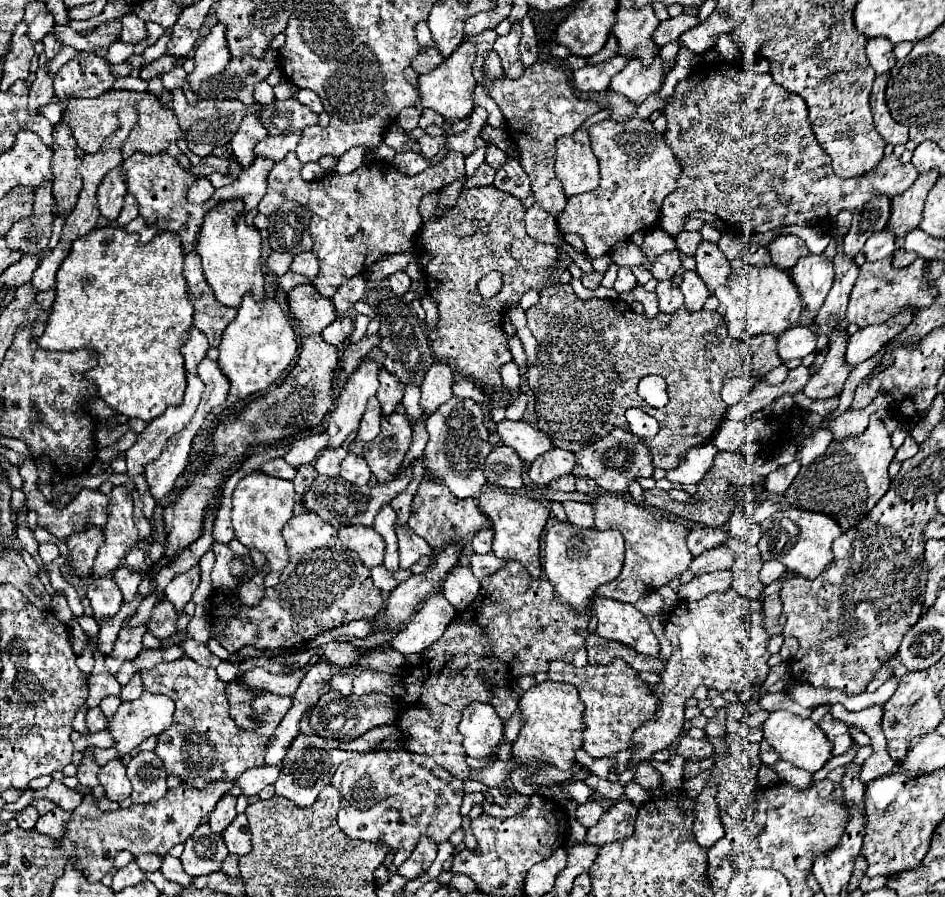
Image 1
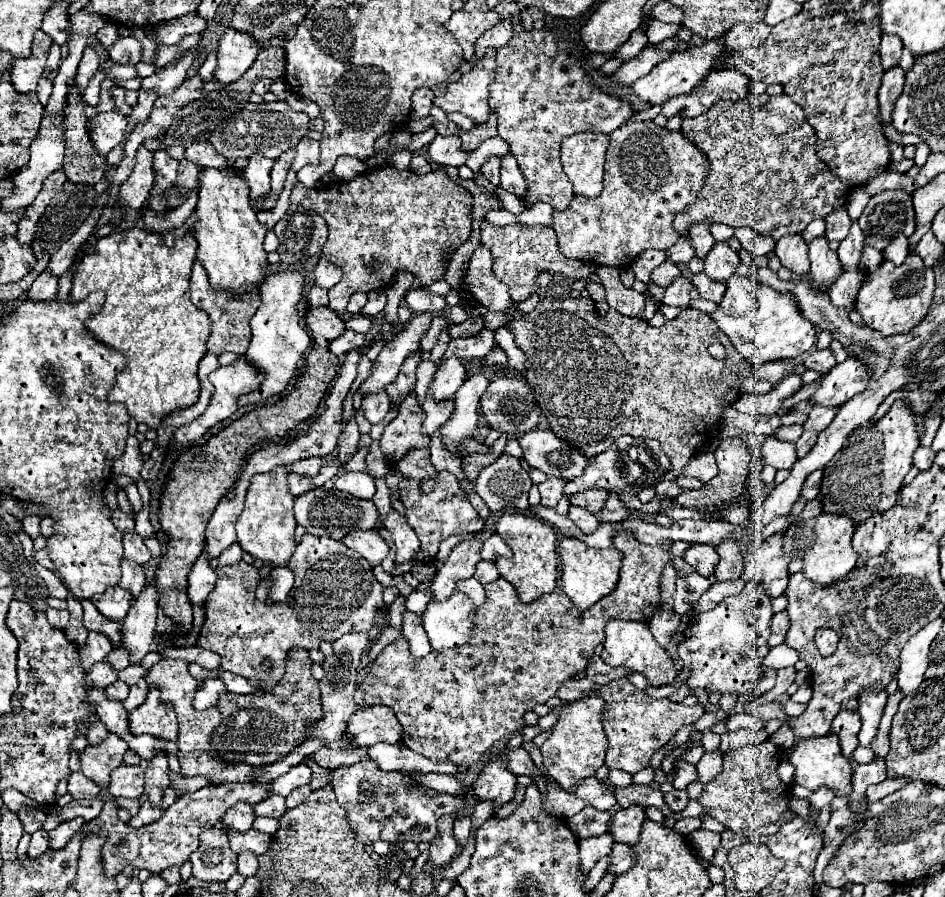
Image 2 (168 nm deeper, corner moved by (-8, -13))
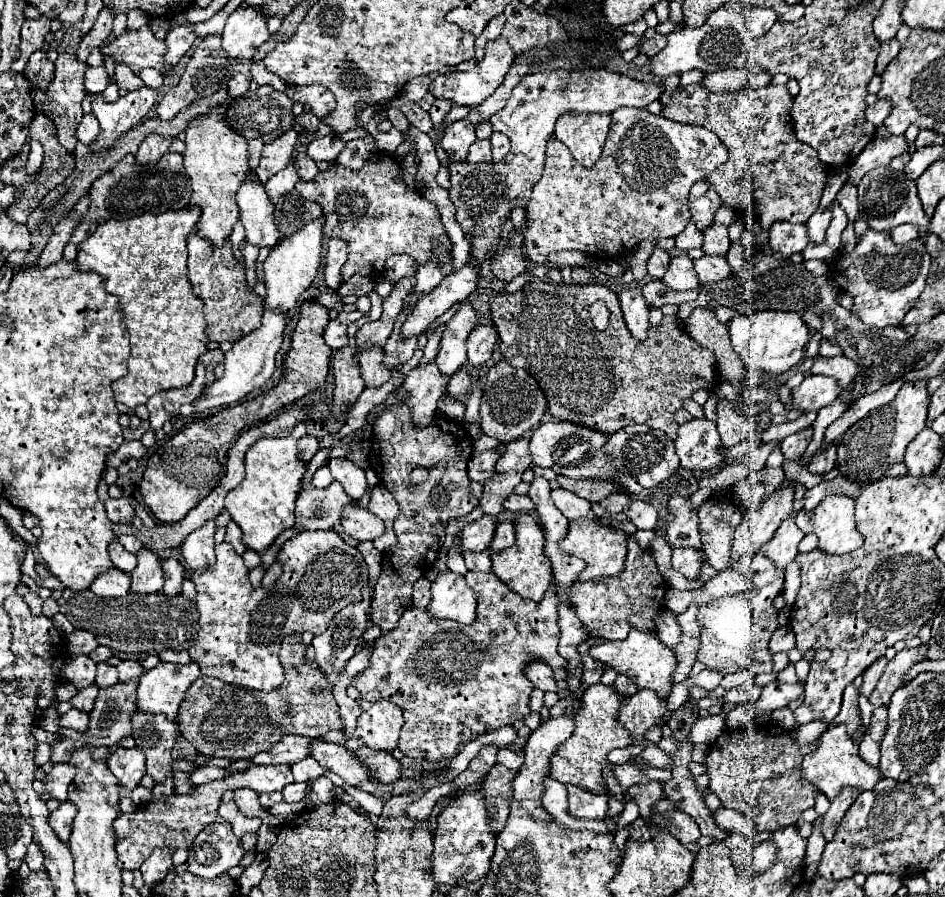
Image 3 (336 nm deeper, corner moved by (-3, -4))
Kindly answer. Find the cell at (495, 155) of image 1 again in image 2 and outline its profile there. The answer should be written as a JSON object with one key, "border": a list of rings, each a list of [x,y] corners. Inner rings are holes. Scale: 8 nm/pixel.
{"border":[[[492,156],[484,162],[484,166],[480,168],[480,172],[484,174],[484,178],[490,182],[490,184],[500,184],[500,158],[498,156]]]}

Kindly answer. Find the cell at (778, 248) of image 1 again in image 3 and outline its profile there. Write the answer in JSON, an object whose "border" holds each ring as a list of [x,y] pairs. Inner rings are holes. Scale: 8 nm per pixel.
{"border":[[[777,221],[769,229],[769,247],[775,253],[781,253],[783,257],[789,257],[793,253],[801,253],[809,243],[807,227],[795,225],[787,221]]]}

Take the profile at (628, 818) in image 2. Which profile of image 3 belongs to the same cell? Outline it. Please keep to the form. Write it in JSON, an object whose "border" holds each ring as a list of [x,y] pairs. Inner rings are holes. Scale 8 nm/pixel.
{"border":[[[649,781],[643,785],[633,785],[629,789],[631,799],[639,805],[639,813],[643,819],[649,819],[653,815],[653,805],[659,799],[665,799],[665,791],[663,791],[663,781]]]}

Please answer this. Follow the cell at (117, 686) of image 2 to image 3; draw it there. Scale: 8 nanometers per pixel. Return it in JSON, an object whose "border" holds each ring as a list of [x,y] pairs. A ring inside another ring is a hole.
{"border":[[[89,685],[89,687],[81,689],[75,697],[71,697],[69,703],[71,703],[75,709],[81,709],[83,713],[91,713],[91,705],[93,705],[97,693],[99,693],[99,687],[97,687],[97,685]]]}

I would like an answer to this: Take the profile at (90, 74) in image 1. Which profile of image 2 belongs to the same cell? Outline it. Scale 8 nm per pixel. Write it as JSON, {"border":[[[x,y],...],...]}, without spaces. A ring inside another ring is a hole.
{"border":[[[88,46],[84,50],[84,56],[82,56],[80,64],[78,64],[78,74],[76,74],[76,84],[74,84],[76,90],[82,92],[96,72],[98,72],[98,54],[94,52],[94,48]]]}

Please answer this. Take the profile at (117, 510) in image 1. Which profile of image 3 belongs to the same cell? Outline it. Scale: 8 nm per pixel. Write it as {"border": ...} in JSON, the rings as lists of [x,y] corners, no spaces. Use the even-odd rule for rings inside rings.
{"border":[[[121,535],[121,537],[117,537],[117,541],[129,551],[129,553],[139,553],[141,551],[141,541],[135,537],[135,535]]]}

